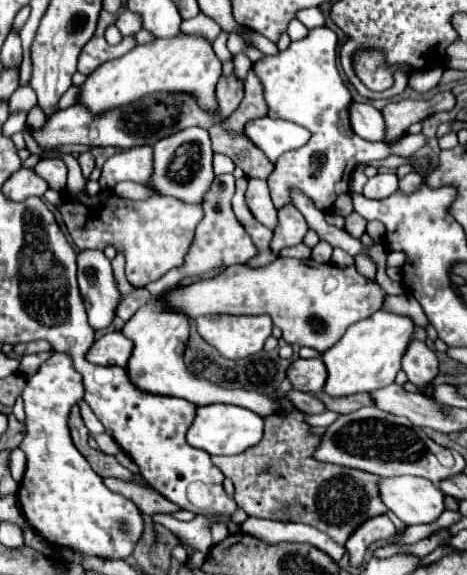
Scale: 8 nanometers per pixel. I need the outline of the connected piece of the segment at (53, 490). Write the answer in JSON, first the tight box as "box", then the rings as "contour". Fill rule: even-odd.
{"box":[19,352,143,558],"contour":[[[49,352],[51,356],[41,364],[41,368],[37,370],[35,376],[31,376],[27,380],[27,386],[23,390],[23,400],[25,400],[25,424],[27,424],[27,434],[23,438],[23,442],[19,444],[19,448],[25,452],[27,456],[27,470],[25,476],[19,484],[19,502],[23,506],[25,518],[29,520],[29,524],[49,542],[59,544],[59,546],[69,546],[73,550],[81,550],[87,556],[101,556],[101,558],[127,558],[129,554],[133,554],[133,548],[143,532],[143,518],[139,508],[107,490],[107,486],[103,484],[101,476],[97,476],[93,472],[93,468],[89,466],[89,462],[83,458],[83,454],[75,448],[71,434],[69,434],[69,412],[71,406],[79,400],[83,400],[85,394],[85,386],[83,386],[83,378],[79,376],[79,372],[73,366],[73,358],[67,352]]]}

